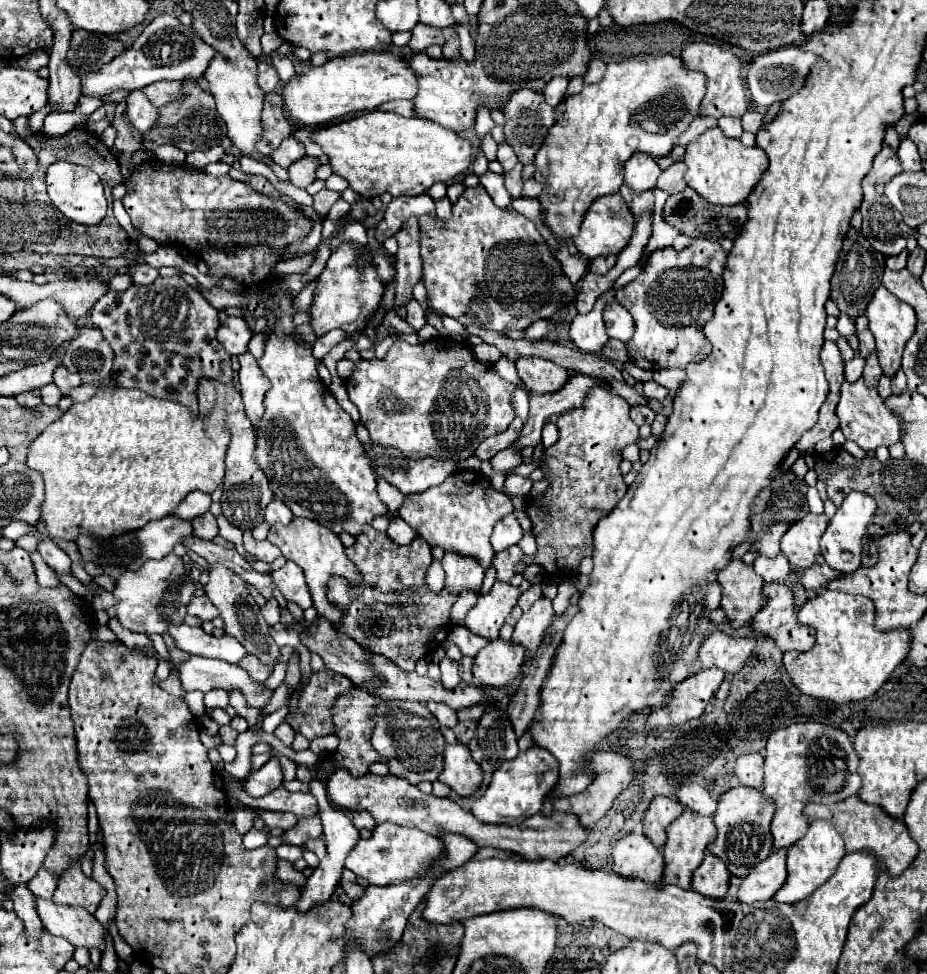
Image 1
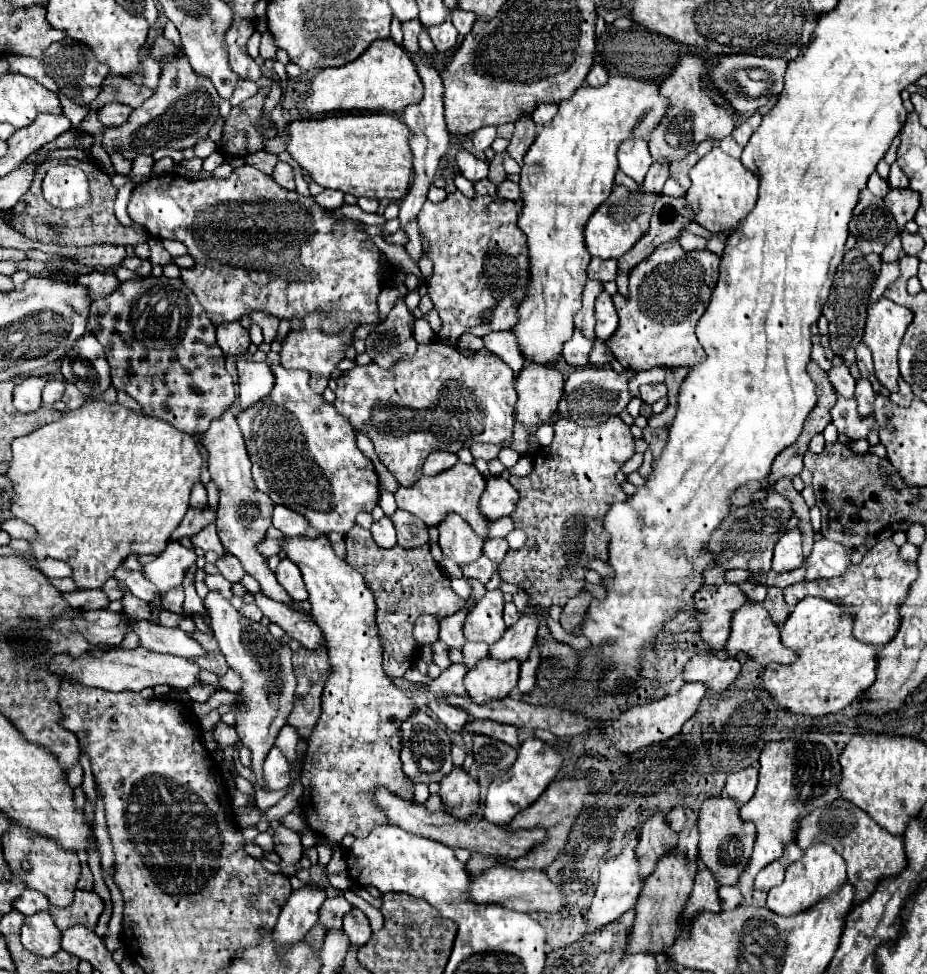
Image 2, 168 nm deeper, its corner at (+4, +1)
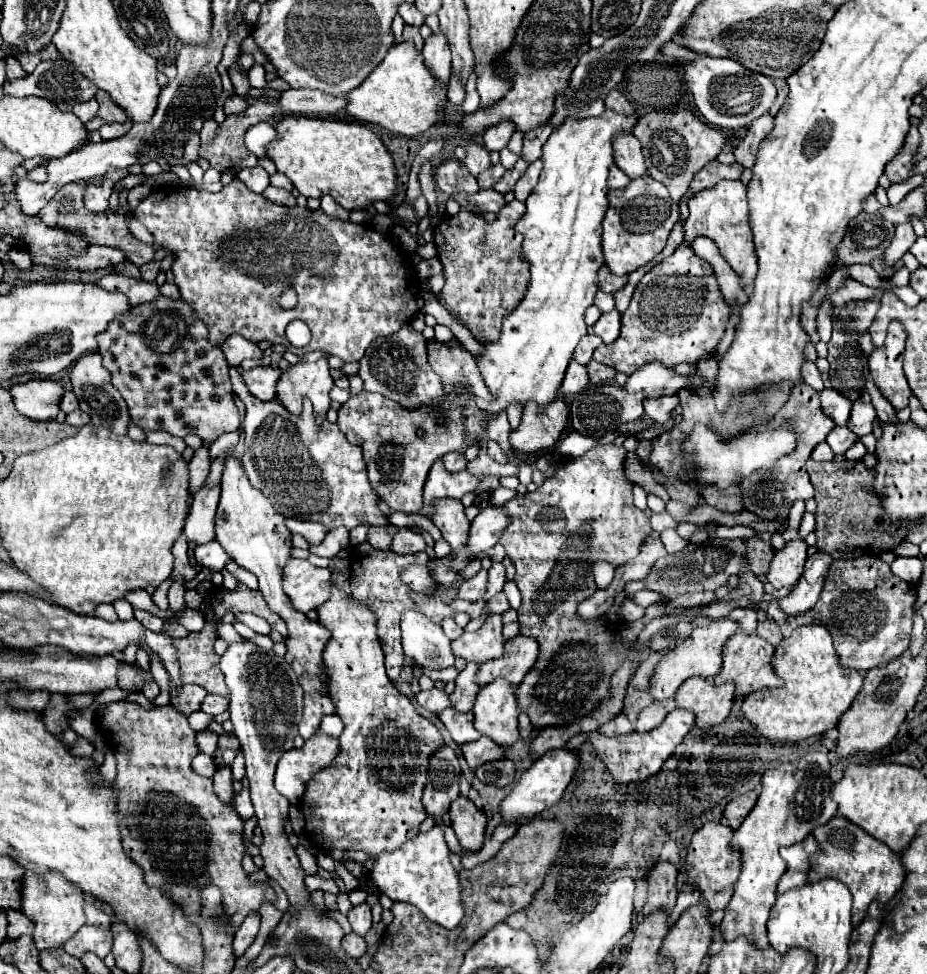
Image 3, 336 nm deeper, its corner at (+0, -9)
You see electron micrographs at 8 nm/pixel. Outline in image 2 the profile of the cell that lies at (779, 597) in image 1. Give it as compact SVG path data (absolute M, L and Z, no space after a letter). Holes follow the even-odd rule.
M746 602L732 618L732 632L724 648L726 656L736 658L738 654L746 654L752 658L756 664L766 666L766 664L792 664L796 660L796 652L790 648L784 648L780 642L780 628L772 622L768 612L764 610L762 604L752 604Z

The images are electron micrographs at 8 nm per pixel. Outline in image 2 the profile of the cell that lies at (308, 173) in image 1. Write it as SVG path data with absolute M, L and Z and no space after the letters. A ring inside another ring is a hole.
M278 162L274 168L272 178L286 190L294 190L294 176L292 176L292 168L286 162Z

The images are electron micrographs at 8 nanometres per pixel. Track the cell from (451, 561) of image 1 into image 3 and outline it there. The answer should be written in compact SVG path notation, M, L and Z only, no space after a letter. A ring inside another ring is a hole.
M446 498L446 502L438 502L438 514L434 514L432 520L454 552L466 546L470 520L464 514L462 502L450 502L450 498Z

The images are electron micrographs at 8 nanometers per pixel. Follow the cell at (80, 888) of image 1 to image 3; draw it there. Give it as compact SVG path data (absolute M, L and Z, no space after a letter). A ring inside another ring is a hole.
M84 906L84 912L86 912L86 924L64 944L64 950L74 958L80 958L84 952L94 952L96 956L104 958L112 950L112 930L110 930L112 916L94 906Z

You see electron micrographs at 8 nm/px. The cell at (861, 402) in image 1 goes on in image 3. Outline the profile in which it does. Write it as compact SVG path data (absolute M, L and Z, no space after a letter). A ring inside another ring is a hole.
M836 426L830 432L830 436L826 438L826 442L834 450L834 454L844 454L856 440L858 440L858 436L848 426Z

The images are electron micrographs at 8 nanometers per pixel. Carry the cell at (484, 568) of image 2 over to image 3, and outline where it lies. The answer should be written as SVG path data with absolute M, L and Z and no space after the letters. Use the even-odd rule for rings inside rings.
M480 570L478 574L462 580L458 598L462 598L462 600L480 600L486 594L486 584L488 584L488 572Z

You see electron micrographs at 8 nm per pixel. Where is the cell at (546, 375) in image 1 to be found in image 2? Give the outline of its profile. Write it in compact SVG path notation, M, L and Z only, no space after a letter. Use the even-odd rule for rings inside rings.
M528 364L516 380L518 402L514 418L524 426L538 426L552 420L562 398L562 386L564 378L558 370Z

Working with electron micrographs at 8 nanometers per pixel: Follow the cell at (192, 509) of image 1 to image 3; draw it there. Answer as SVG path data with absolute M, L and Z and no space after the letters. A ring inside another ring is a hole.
M202 446L194 452L190 460L190 494L196 494L206 484L208 472L210 472L210 454L208 448Z

